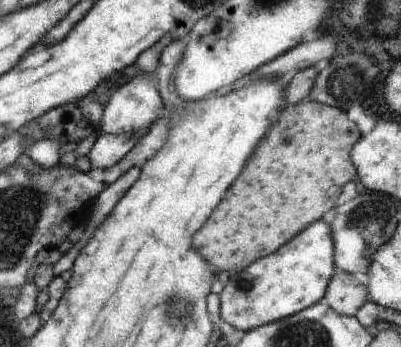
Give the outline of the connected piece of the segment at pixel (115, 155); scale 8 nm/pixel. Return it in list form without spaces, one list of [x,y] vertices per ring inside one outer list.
[[[100,134],[87,155],[91,168],[106,170],[119,163],[132,150],[140,137],[133,134]]]

